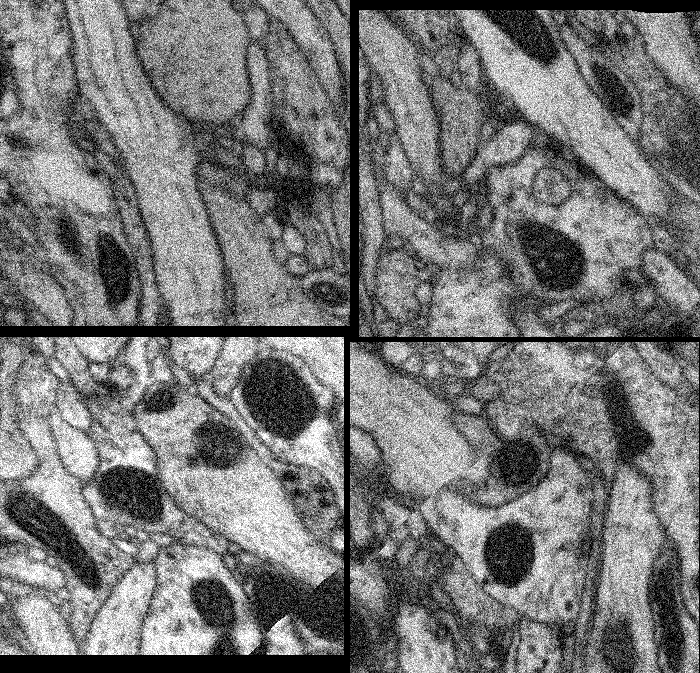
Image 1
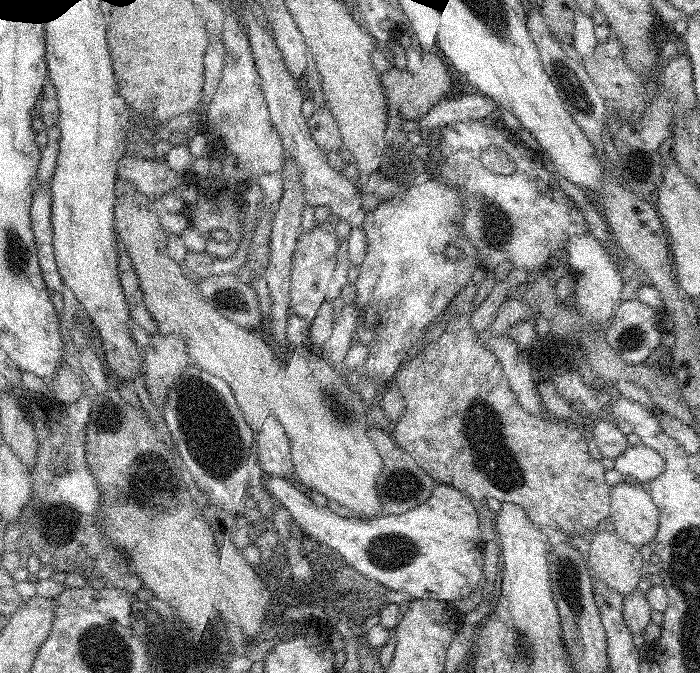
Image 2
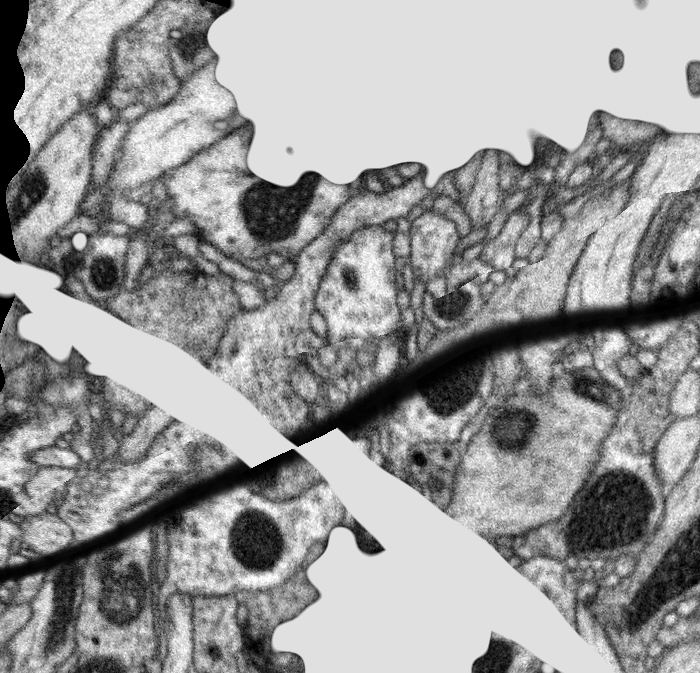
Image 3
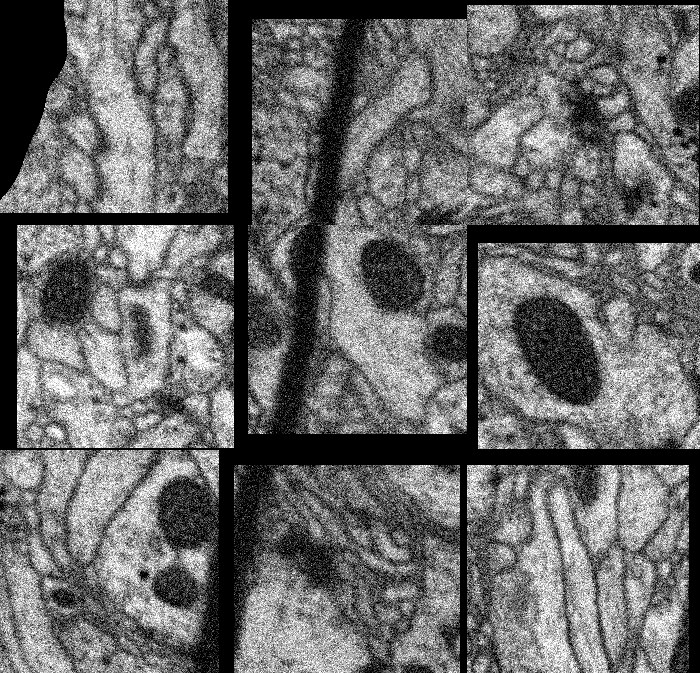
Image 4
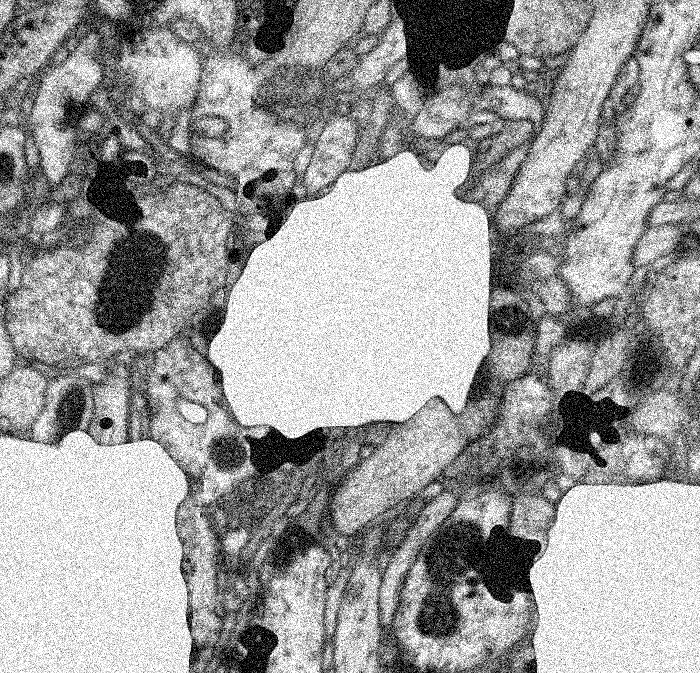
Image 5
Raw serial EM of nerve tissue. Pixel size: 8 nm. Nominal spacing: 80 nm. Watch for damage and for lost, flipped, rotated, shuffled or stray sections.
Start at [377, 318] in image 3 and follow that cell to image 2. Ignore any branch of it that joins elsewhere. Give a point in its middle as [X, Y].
[401, 276]

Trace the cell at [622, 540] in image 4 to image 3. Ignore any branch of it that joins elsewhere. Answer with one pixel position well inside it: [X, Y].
[46, 533]

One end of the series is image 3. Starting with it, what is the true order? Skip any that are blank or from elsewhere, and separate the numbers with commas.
3, 1, 2, 5, 4

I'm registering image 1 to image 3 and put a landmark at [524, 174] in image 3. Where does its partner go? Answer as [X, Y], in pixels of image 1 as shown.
[311, 168]

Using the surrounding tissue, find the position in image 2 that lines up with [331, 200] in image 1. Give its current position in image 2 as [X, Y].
[252, 200]

